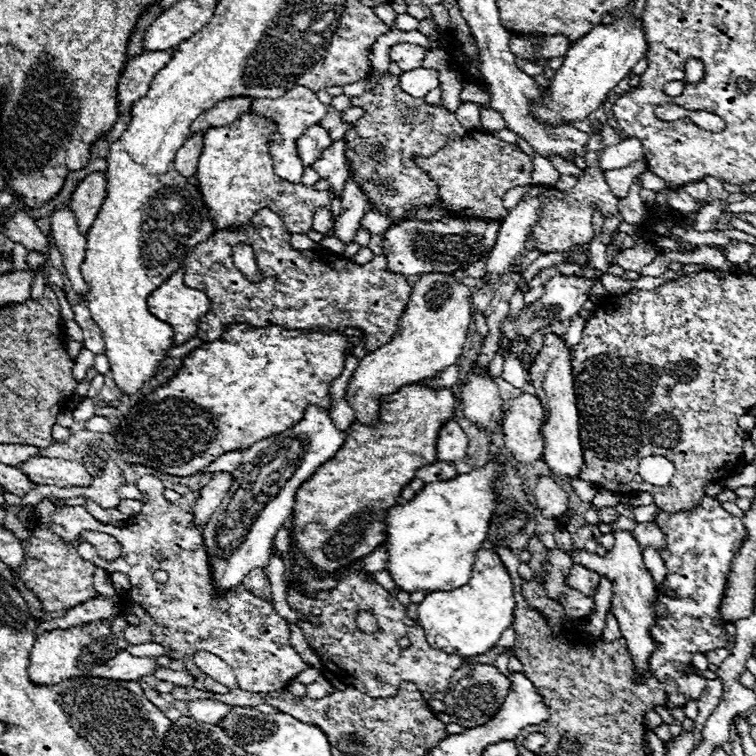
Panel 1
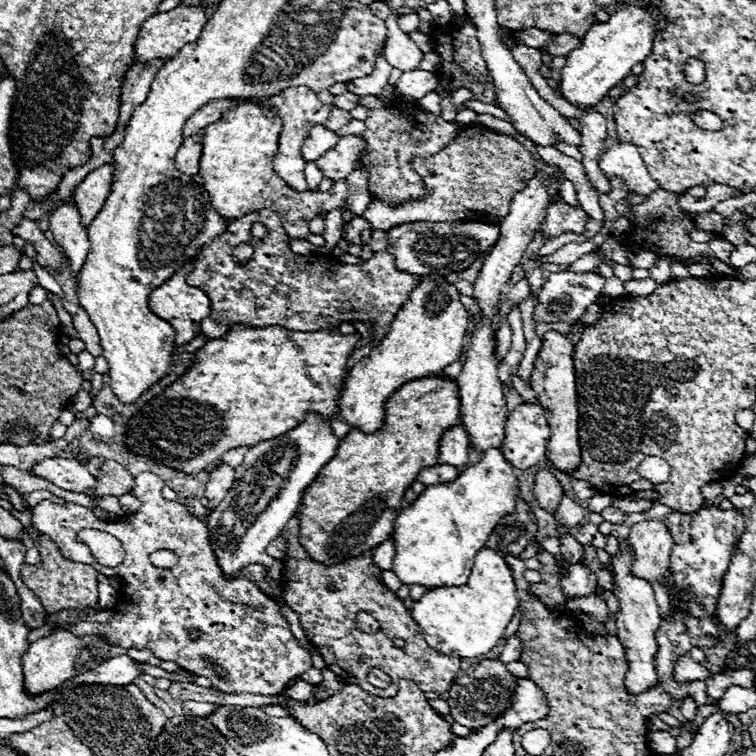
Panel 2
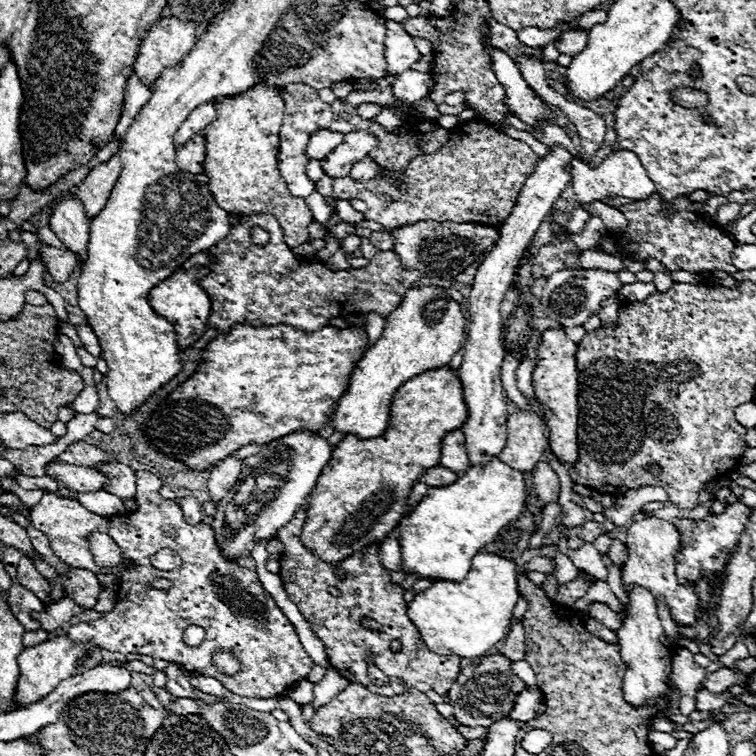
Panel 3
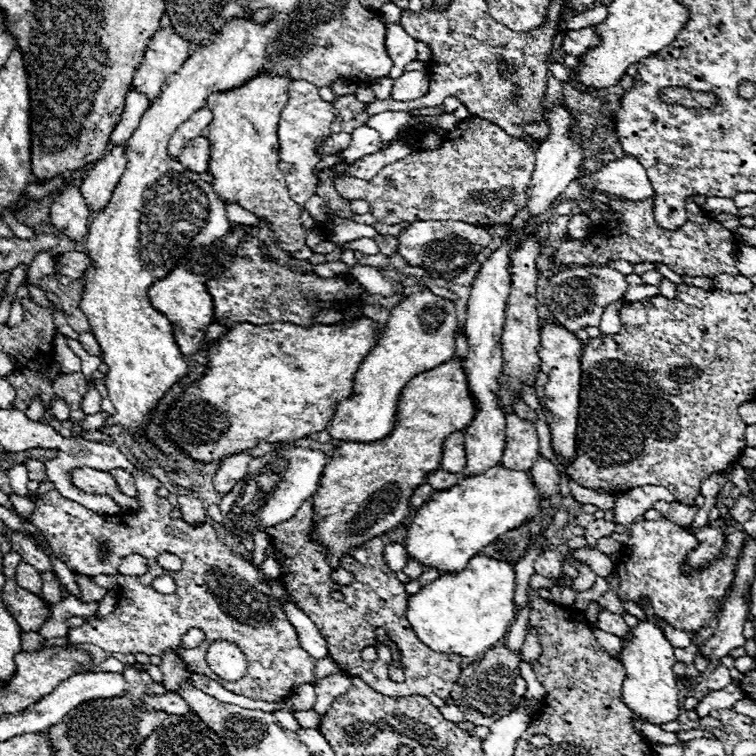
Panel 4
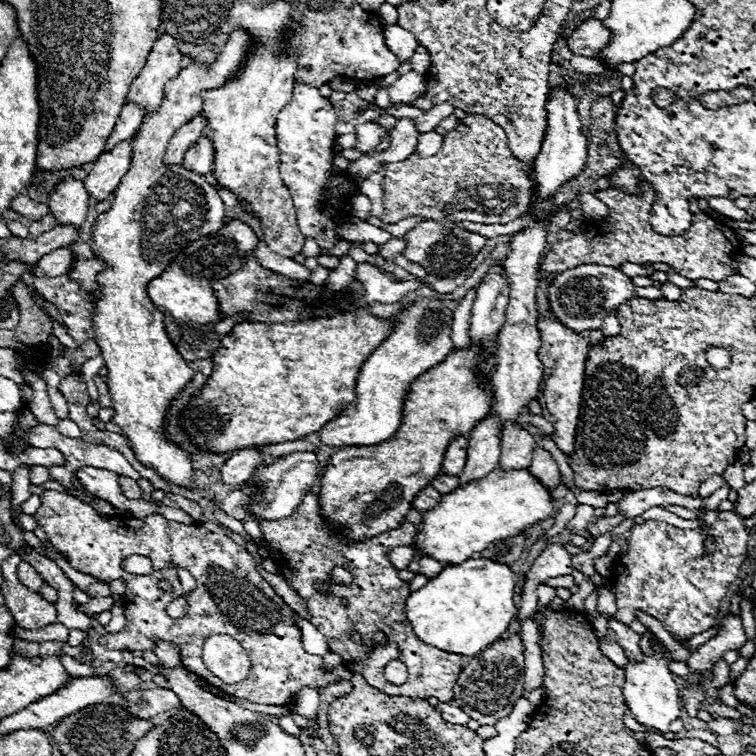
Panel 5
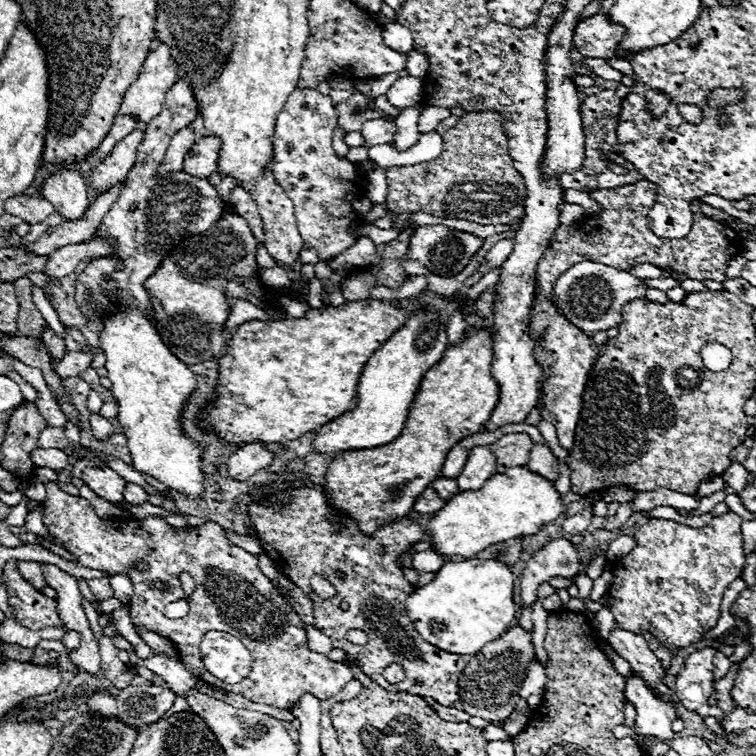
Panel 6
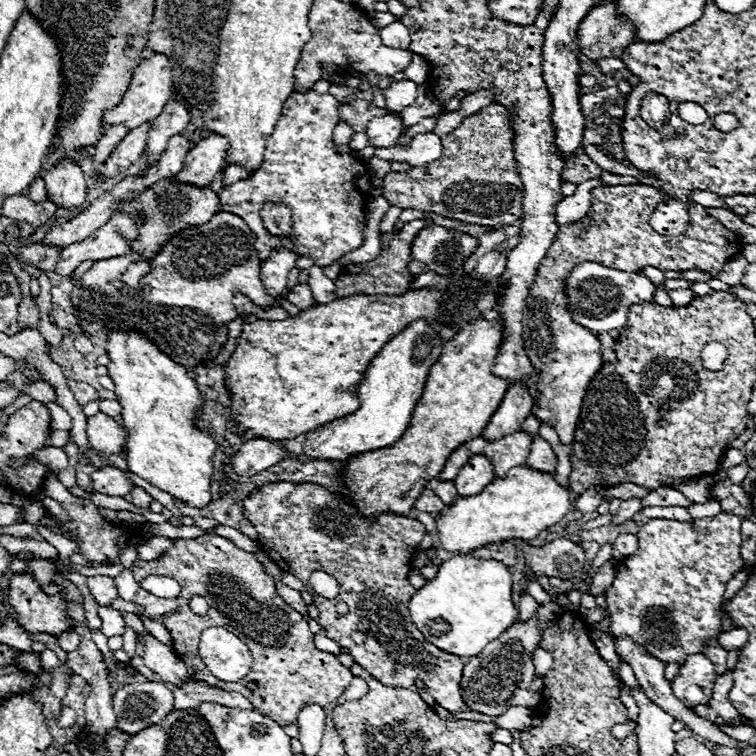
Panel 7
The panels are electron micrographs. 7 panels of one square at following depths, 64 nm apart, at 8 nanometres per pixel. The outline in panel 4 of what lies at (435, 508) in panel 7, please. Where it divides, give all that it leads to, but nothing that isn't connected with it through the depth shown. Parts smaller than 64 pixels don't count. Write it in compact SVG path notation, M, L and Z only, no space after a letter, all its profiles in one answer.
M422 484L422 486L418 486L416 490L414 490L414 496L412 496L412 508L422 508L426 502L430 502L430 498L432 498L432 494L434 494L436 490L430 486L430 484Z

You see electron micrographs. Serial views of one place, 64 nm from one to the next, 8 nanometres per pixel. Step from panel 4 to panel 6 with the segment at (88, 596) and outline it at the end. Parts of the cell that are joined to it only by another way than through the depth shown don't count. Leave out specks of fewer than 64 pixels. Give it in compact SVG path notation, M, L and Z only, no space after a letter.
M106 576L104 578L92 578L90 580L90 590L96 596L96 600L108 600L108 598L114 596L114 590L112 590L110 580Z

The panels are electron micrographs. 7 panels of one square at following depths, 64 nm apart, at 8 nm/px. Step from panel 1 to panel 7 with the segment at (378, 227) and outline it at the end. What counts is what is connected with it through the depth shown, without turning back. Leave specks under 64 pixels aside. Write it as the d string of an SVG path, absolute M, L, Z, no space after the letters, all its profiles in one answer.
M492 104L478 112L476 116L468 116L460 122L460 126L442 138L442 156L430 164L414 166L410 172L389 172L384 178L383 197L390 206L398 206L402 210L416 208L424 212L434 212L444 218L462 220L468 224L480 226L510 226L522 216L522 198L524 186L522 178L516 170L514 158L514 128L512 114L502 104Z

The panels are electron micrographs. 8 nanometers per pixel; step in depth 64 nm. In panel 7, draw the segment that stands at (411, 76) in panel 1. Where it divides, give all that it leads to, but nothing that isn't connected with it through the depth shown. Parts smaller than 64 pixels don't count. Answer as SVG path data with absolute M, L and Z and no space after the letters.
M400 80L400 82L392 82L386 90L384 90L384 98L386 98L386 108L390 112L402 112L406 106L410 106L418 96L418 86L410 80Z

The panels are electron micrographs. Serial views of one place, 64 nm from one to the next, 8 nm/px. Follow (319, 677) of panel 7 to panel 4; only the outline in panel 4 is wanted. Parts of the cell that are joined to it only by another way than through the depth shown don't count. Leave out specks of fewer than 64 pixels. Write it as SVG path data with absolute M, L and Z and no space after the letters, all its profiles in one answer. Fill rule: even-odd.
M138 472L134 478L138 488L136 498L142 504L134 516L98 516L82 504L64 498L58 490L42 494L34 512L28 516L28 520L42 530L48 546L72 572L84 572L88 576L112 574L120 586L122 596L118 596L116 610L106 620L88 622L80 628L68 630L68 644L78 646L90 642L106 652L144 652L148 656L160 656L164 650L174 648L188 672L218 680L218 676L210 672L206 650L210 642L226 638L238 644L248 658L248 670L244 678L238 682L218 680L226 690L252 700L278 702L286 700L298 684L316 684L316 658L302 650L296 628L288 622L282 604L276 600L268 584L260 580L256 566L244 560L240 554L234 554L218 538L212 524L204 522L190 526L184 520L172 520L172 504L166 498L156 496L156 488L162 484L154 476ZM102 544L110 552L108 560L100 556ZM164 552L172 552L182 560L180 572L170 572L156 564L156 558ZM128 554L140 554L148 558L148 572L142 576L120 574L120 560ZM164 574L176 582L176 592L160 594L152 588L154 578ZM190 628L202 630L206 638L196 648L182 648L180 640Z

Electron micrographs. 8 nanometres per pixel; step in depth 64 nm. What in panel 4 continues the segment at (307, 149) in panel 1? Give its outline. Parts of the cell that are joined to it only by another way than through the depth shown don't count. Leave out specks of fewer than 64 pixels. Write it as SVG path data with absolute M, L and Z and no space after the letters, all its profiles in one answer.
M338 132L338 134L332 134L326 144L322 146L322 154L336 154L336 152L342 152L350 146L350 140L352 136L350 134L344 134L344 132Z

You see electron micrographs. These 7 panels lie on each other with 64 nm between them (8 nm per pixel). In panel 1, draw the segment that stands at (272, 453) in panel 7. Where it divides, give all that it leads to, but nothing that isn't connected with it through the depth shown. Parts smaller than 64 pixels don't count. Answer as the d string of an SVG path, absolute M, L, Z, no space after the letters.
M218 472L218 474L214 474L214 478L210 478L210 482L202 488L198 502L194 504L194 522L196 524L200 524L200 526L206 524L206 520L214 514L214 510L218 508L218 504L230 490L230 486L232 486L230 472Z

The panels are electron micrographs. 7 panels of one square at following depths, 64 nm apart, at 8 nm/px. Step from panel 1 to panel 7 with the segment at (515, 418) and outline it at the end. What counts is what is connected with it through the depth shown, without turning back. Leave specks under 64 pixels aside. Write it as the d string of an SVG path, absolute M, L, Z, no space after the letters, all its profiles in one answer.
M516 432L486 444L486 458L494 464L496 478L506 478L508 470L514 466L524 466L530 454L532 436L526 432Z

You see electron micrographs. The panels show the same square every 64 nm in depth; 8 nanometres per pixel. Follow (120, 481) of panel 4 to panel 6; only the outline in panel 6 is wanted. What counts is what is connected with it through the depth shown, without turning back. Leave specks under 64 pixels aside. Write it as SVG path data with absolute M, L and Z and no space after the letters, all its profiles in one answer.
M126 484L126 492L124 492L124 500L126 502L130 502L130 504L144 504L144 502L148 502L148 494L140 488L140 486L136 486L136 484Z

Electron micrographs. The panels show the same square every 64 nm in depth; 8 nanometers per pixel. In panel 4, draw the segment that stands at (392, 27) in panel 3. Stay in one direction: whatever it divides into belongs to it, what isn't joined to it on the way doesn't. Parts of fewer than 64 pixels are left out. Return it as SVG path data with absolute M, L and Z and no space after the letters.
M387 24L385 37L386 50L390 52L390 58L394 62L394 68L388 78L396 80L402 76L404 66L412 60L416 60L416 40L400 26L400 24Z

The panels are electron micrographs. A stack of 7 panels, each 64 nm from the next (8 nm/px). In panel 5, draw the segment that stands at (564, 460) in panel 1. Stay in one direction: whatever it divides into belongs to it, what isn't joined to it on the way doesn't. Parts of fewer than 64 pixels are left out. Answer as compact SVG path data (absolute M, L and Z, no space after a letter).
M552 314L540 316L538 330L542 336L542 346L540 346L538 358L544 364L544 378L540 384L540 406L552 416L552 418L548 418L554 424L552 440L564 454L572 454L576 424L578 424L578 416L580 416L580 402L582 402L580 394L584 388L584 366L586 366L590 342L584 340L578 332L566 328Z

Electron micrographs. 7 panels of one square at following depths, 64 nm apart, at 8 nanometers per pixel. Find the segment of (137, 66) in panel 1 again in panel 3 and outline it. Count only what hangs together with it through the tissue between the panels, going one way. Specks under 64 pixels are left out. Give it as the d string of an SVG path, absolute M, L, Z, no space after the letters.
M132 74L128 84L126 84L126 94L124 94L124 106L122 106L122 114L120 120L116 124L116 132L114 138L124 140L128 128L134 124L138 112L142 110L142 106L148 102L150 98L150 88L146 88L144 84L138 82L138 78Z

